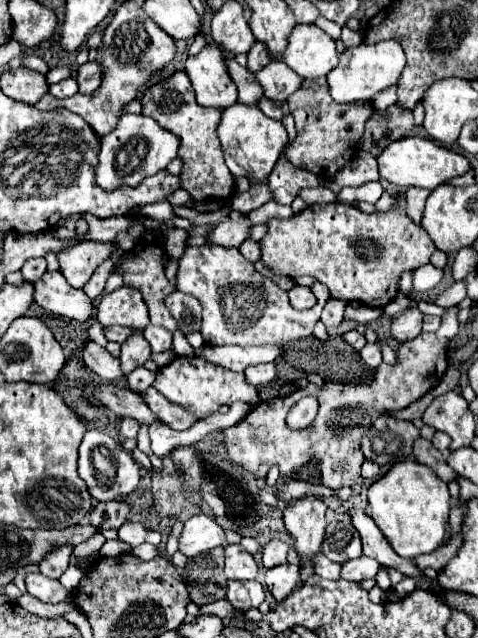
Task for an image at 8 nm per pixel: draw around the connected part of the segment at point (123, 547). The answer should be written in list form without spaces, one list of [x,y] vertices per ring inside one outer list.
[[[106,540],[104,546],[102,546],[102,550],[100,550],[102,556],[116,556],[116,554],[122,554],[122,552],[124,554],[132,552],[132,546],[126,544],[126,542],[122,542],[122,540]]]

